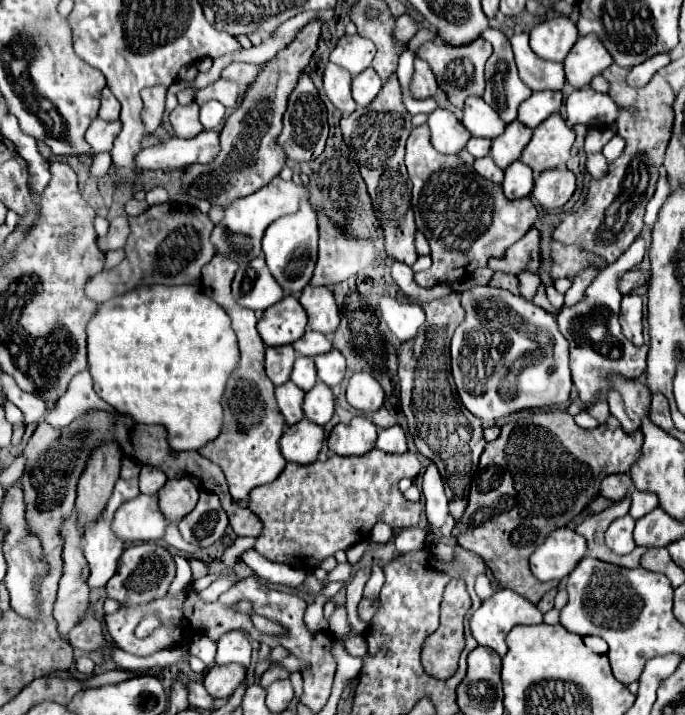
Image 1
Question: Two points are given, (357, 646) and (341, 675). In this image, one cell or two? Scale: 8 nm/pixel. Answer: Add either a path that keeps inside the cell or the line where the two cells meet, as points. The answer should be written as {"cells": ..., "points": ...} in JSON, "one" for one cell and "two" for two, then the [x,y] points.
{"cells":"two","points":[[346,640],[347,651],[351,655],[354,655],[355,657],[363,658]]}

